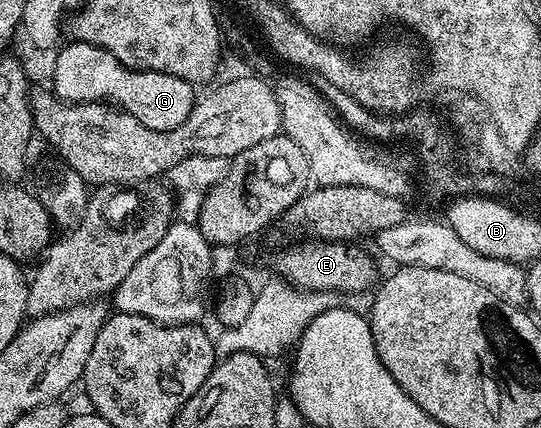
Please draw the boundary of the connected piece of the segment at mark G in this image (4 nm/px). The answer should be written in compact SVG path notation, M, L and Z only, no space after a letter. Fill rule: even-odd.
M70 41L56 57L52 73L52 90L57 97L72 104L102 101L134 116L144 127L170 131L189 117L194 104L195 86L180 76L166 72L129 69L119 57L105 48L85 41Z

